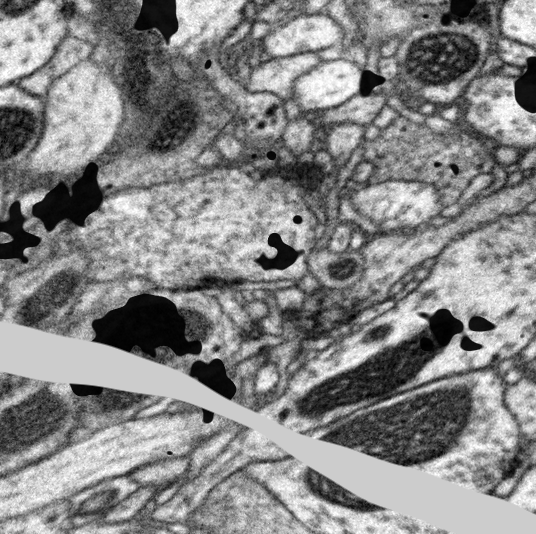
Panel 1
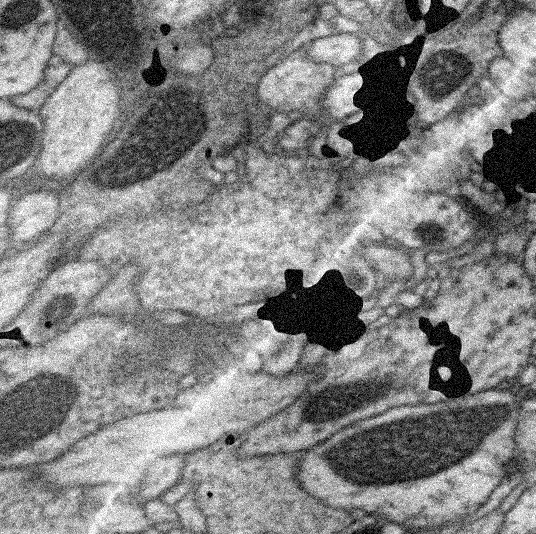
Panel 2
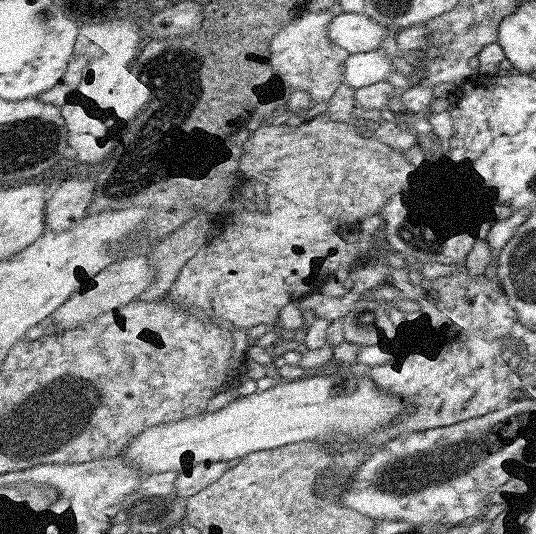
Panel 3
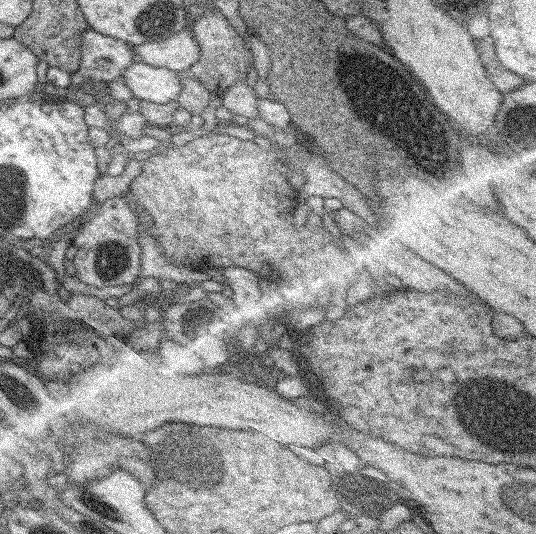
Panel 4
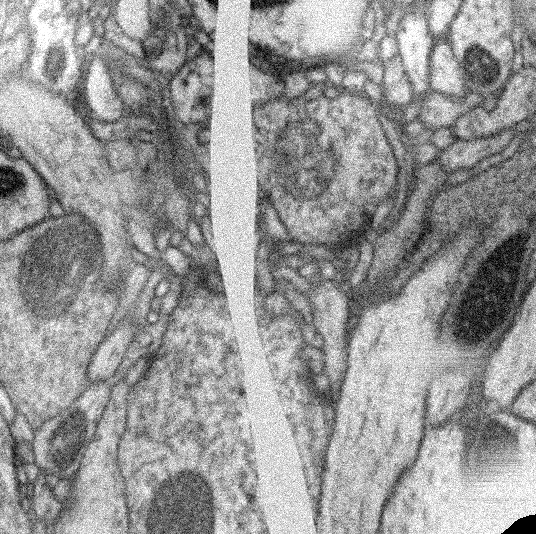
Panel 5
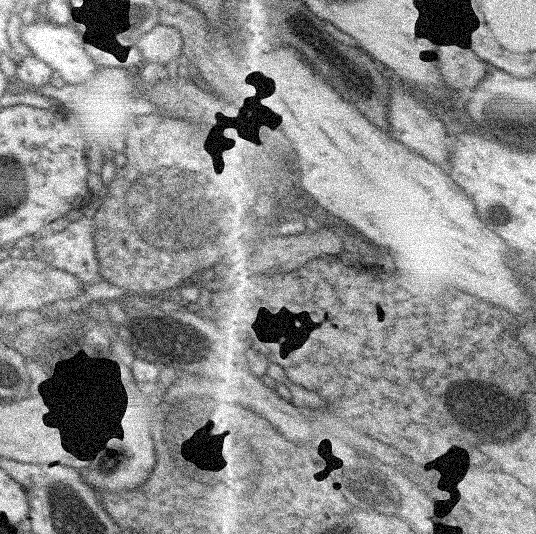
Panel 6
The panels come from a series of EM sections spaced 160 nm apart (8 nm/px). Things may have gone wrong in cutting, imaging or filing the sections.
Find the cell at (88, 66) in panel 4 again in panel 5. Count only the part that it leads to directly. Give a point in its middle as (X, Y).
(444, 3)

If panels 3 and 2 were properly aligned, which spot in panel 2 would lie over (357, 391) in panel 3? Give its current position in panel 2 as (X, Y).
(349, 373)

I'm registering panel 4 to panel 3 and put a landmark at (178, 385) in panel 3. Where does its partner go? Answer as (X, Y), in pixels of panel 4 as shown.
(380, 386)

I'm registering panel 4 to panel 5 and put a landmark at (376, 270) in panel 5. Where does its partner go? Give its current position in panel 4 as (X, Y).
(321, 182)

